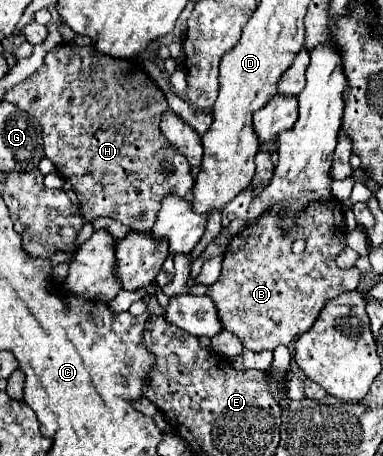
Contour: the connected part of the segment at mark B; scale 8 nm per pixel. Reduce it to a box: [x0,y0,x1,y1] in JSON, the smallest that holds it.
[209,200,359,352]

